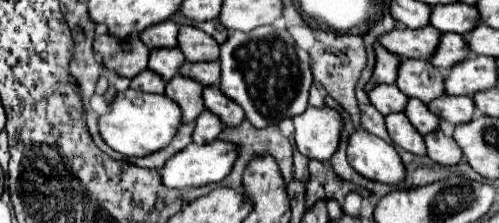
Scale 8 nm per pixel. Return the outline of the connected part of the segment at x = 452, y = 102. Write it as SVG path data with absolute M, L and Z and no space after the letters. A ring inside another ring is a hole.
M440 96L428 104L430 112L452 124L464 124L474 116L474 102L468 96Z

